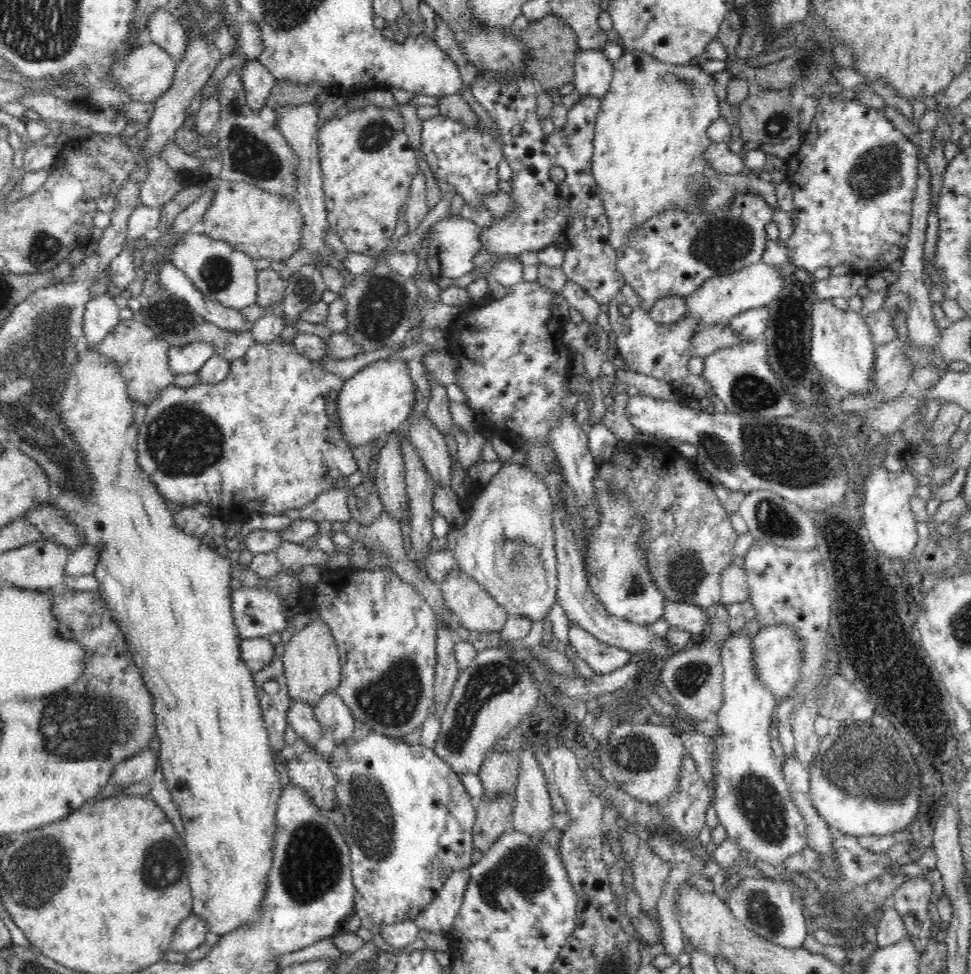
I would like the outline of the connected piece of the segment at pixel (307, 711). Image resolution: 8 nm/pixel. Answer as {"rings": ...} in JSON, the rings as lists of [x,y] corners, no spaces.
{"rings":[[[300,699],[291,701],[288,709],[288,722],[298,738],[306,742],[307,747],[314,747],[321,738],[321,726],[314,714],[314,707]]]}

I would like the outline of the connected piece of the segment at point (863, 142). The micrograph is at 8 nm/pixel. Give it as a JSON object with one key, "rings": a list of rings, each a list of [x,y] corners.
{"rings":[[[832,93],[823,94],[819,100],[810,130],[805,134],[804,142],[802,142],[800,149],[786,160],[786,179],[794,193],[794,214],[790,216],[793,222],[793,234],[787,241],[780,241],[780,244],[782,248],[788,249],[788,262],[804,268],[808,273],[814,273],[818,268],[826,268],[826,266],[832,268],[844,263],[844,266],[851,266],[852,271],[865,277],[880,275],[881,270],[886,268],[897,269],[904,254],[905,244],[908,242],[908,233],[911,229],[914,198],[916,198],[917,178],[919,175],[919,154],[920,148],[916,147],[900,130],[896,130],[894,124],[888,120],[882,111],[865,106],[857,100],[837,100],[833,98]]]}

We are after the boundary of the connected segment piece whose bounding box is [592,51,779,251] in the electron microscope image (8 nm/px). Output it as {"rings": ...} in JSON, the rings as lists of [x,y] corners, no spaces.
{"rings":[[[626,51],[613,64],[614,75],[608,93],[601,99],[600,113],[596,118],[596,127],[594,134],[594,154],[592,156],[592,176],[596,179],[596,188],[600,189],[600,195],[605,206],[605,215],[610,221],[610,234],[608,234],[609,243],[617,251],[628,242],[629,232],[640,226],[644,221],[656,216],[656,214],[664,214],[666,210],[687,210],[688,208],[696,208],[690,212],[709,212],[712,214],[714,210],[724,210],[729,207],[732,200],[737,194],[756,194],[767,201],[772,208],[778,209],[778,200],[776,198],[776,190],[771,181],[764,181],[758,177],[758,174],[738,173],[737,175],[720,174],[707,165],[703,160],[704,151],[712,146],[712,141],[708,137],[708,130],[712,126],[714,120],[718,120],[721,115],[720,100],[714,91],[713,76],[705,72],[698,65],[672,65],[666,62],[659,62],[658,59],[650,57],[644,51]]]}

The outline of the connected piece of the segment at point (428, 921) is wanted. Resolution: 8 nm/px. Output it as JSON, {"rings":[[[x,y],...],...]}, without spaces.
{"rings":[[[456,871],[446,880],[434,900],[415,918],[419,930],[446,936],[454,924],[463,901],[470,873]]]}

